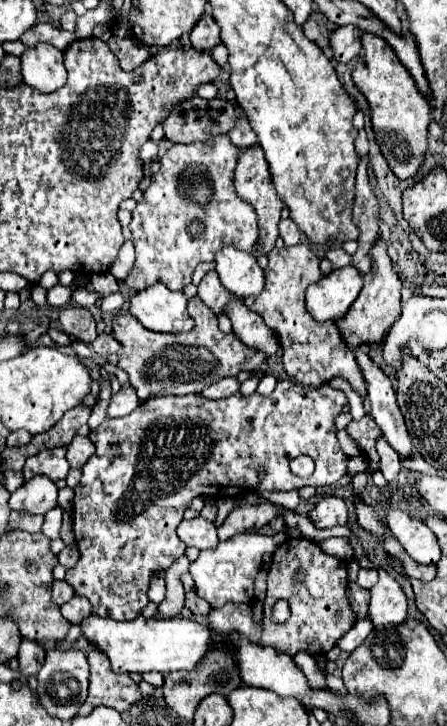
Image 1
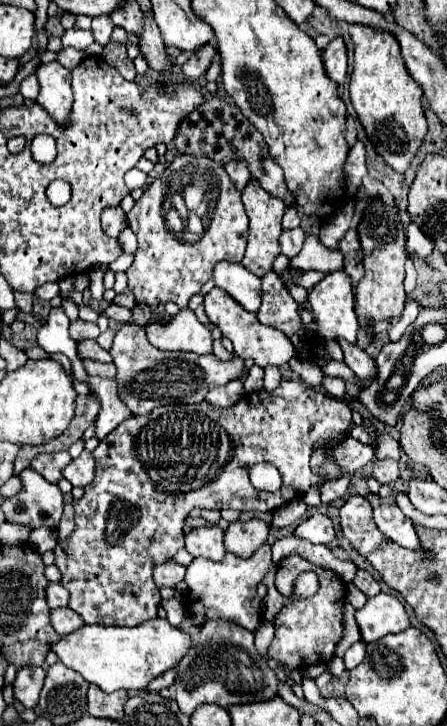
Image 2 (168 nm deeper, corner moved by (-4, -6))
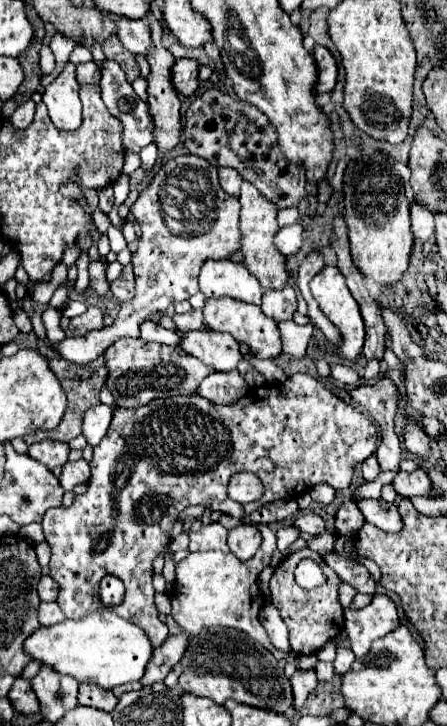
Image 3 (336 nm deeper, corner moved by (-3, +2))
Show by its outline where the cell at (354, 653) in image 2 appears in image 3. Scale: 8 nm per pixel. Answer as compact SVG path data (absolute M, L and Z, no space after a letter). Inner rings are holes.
M337 647L337 657L335 657L335 661L333 661L333 665L335 665L335 673L337 673L337 675L347 673L353 661L355 661L355 653L353 653L351 649Z

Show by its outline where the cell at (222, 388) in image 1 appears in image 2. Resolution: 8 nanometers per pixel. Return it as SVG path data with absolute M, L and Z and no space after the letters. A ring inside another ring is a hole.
M232 379L226 385L220 387L212 387L206 395L206 401L212 407L232 407L240 401L240 397L244 395L244 387L240 379Z

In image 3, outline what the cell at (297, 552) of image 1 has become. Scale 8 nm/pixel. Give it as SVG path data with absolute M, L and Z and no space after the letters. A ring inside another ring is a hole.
M301 549L301 551L287 555L279 563L279 567L275 569L275 573L271 577L273 607L281 613L281 619L289 629L289 643L291 643L291 649L297 657L317 653L317 649L321 649L325 643L333 641L343 631L343 609L341 609L341 603L337 597L337 585L339 585L339 575L335 575L335 571L313 549ZM307 557L313 559L323 569L323 573L327 575L327 583L323 587L315 587L311 591L299 587L293 579L293 571L295 571L297 563L301 559L307 559Z

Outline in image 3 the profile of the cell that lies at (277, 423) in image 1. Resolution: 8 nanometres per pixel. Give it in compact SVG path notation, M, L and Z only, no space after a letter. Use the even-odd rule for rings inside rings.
M307 373L289 375L279 387L275 383L253 387L233 405L215 405L201 395L177 395L175 399L155 399L137 409L117 409L107 435L93 449L87 493L77 495L69 509L51 509L43 517L45 541L53 551L49 569L59 583L61 611L67 619L95 613L99 609L99 581L105 575L115 575L125 583L127 595L113 607L113 613L139 625L147 631L153 647L159 647L169 631L159 621L153 603L153 561L171 543L171 529L185 507L203 505L241 519L265 503L297 497L317 483L345 489L351 483L353 465L371 457L375 445L375 423ZM239 471L251 471L261 479L265 489L261 499L241 505L227 497L229 479Z

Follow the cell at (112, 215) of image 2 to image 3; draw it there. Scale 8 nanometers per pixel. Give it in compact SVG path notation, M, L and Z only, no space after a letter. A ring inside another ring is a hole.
M105 187L99 191L99 207L103 213L109 213L113 209L113 189Z

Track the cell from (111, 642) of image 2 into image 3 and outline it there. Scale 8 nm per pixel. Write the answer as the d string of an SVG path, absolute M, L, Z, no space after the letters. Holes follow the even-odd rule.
M107 575L99 585L104 608L79 621L61 621L51 627L41 627L27 637L27 653L33 659L39 659L43 665L55 667L55 671L63 675L73 675L79 683L93 683L105 689L113 689L115 685L139 681L153 657L153 645L143 629L109 611L109 604L123 601L124 594L123 582L113 575Z

